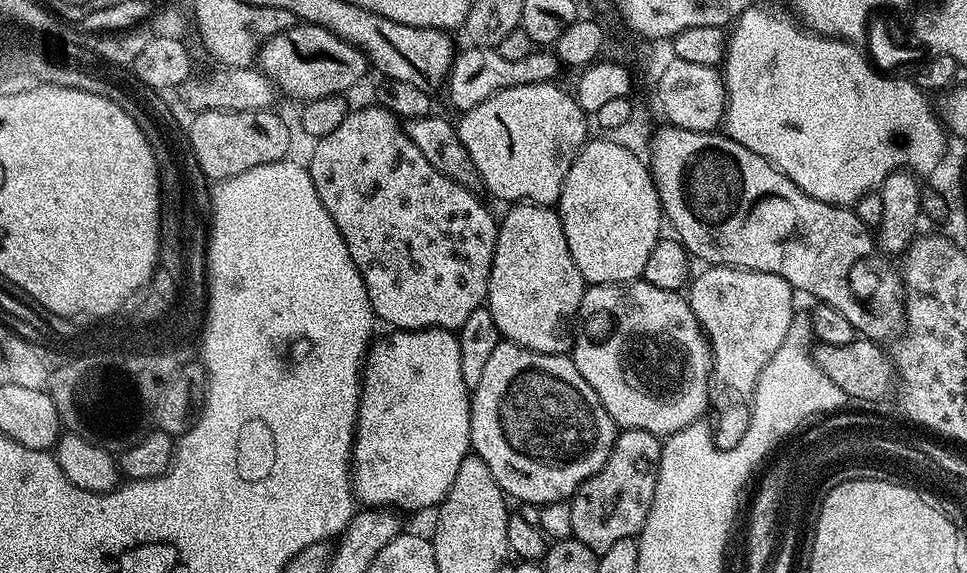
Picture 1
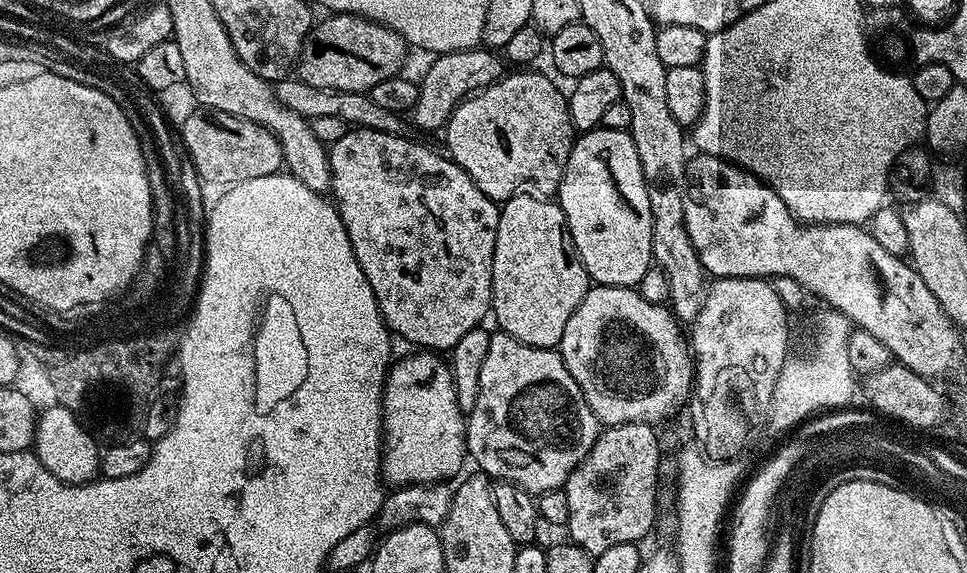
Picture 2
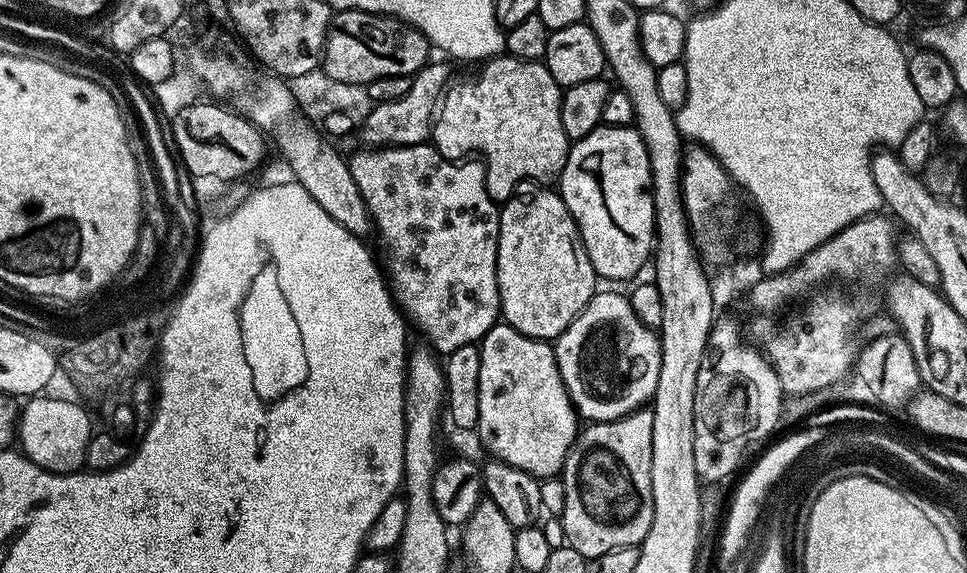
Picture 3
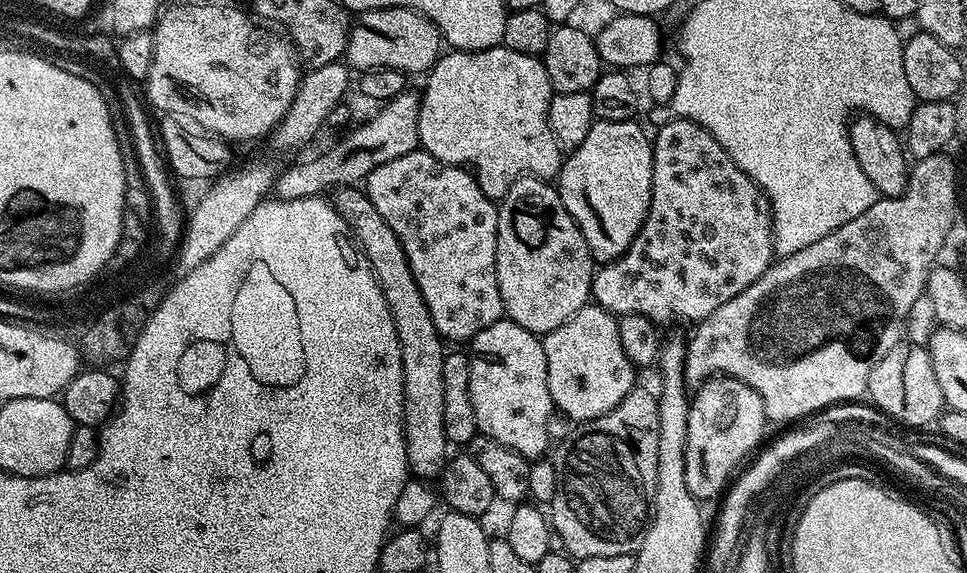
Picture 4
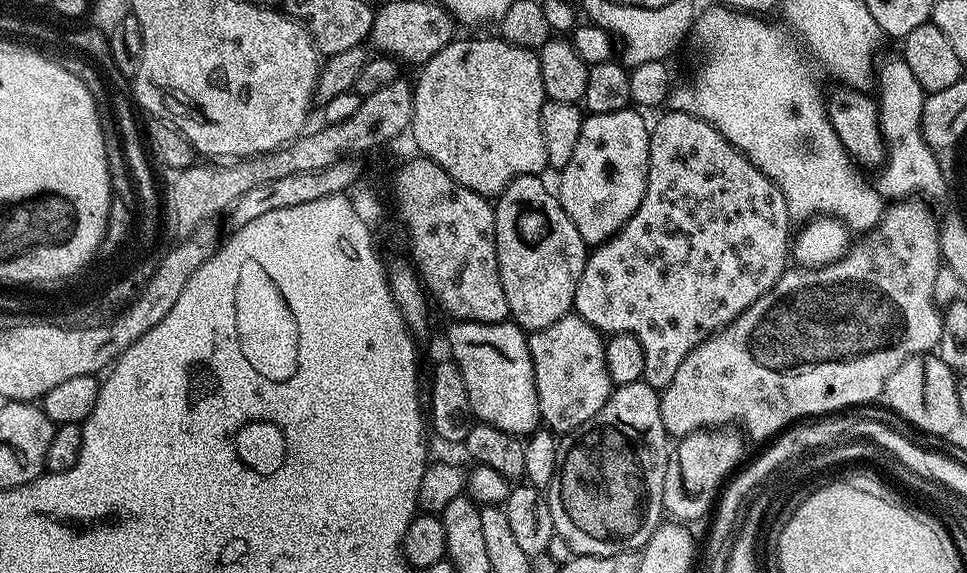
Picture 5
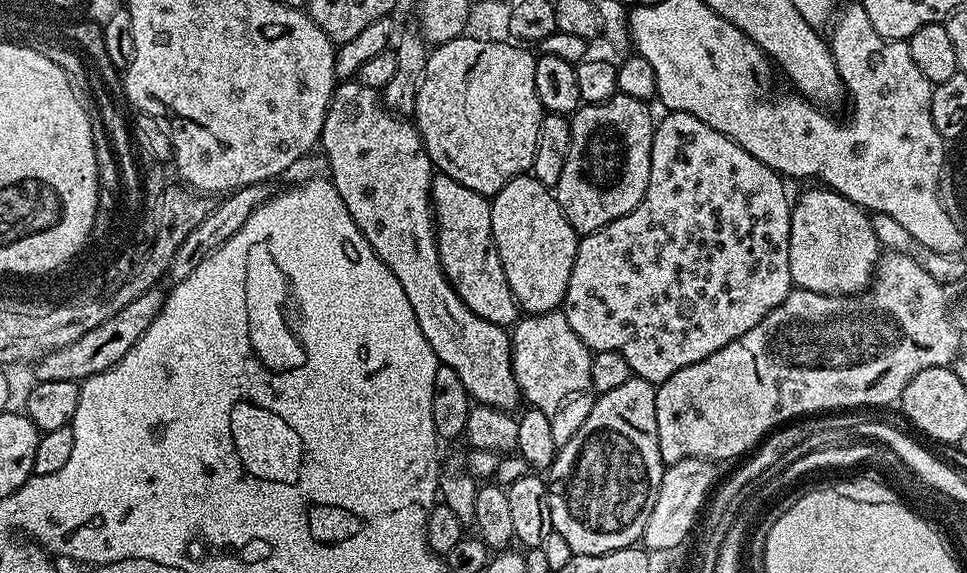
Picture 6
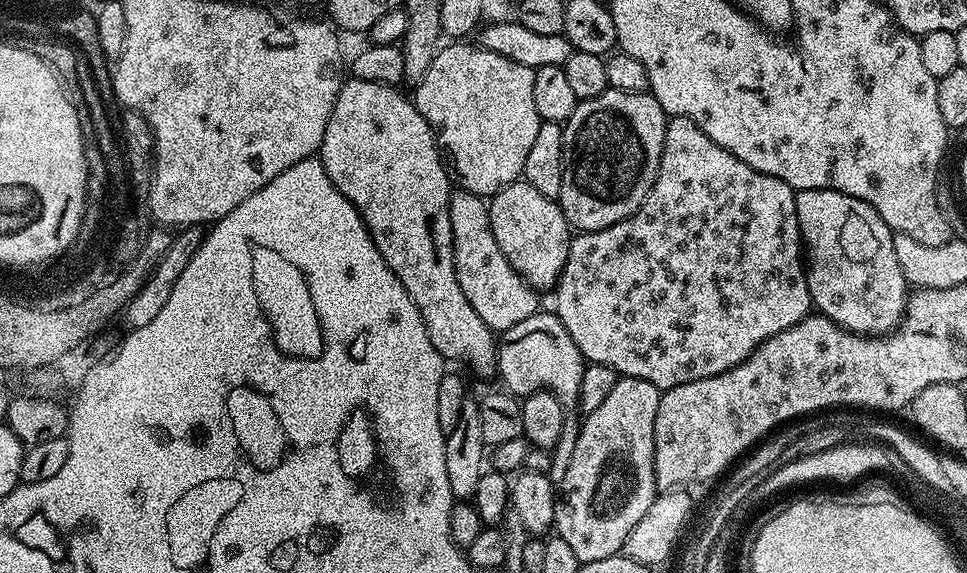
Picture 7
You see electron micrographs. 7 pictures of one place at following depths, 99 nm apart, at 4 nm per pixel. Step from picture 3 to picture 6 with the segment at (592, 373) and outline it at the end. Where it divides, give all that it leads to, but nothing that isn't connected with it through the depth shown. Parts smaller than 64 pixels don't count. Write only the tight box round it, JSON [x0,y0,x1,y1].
[512,311,598,446]

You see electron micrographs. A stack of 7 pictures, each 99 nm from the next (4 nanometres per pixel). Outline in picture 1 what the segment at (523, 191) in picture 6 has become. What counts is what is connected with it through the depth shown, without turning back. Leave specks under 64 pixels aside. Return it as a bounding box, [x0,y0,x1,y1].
[486,202,586,356]

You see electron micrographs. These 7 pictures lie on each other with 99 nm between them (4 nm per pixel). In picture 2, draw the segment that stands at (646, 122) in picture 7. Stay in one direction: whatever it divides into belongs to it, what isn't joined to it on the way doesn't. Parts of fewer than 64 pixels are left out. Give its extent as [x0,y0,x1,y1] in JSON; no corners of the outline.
[558,126,654,288]

